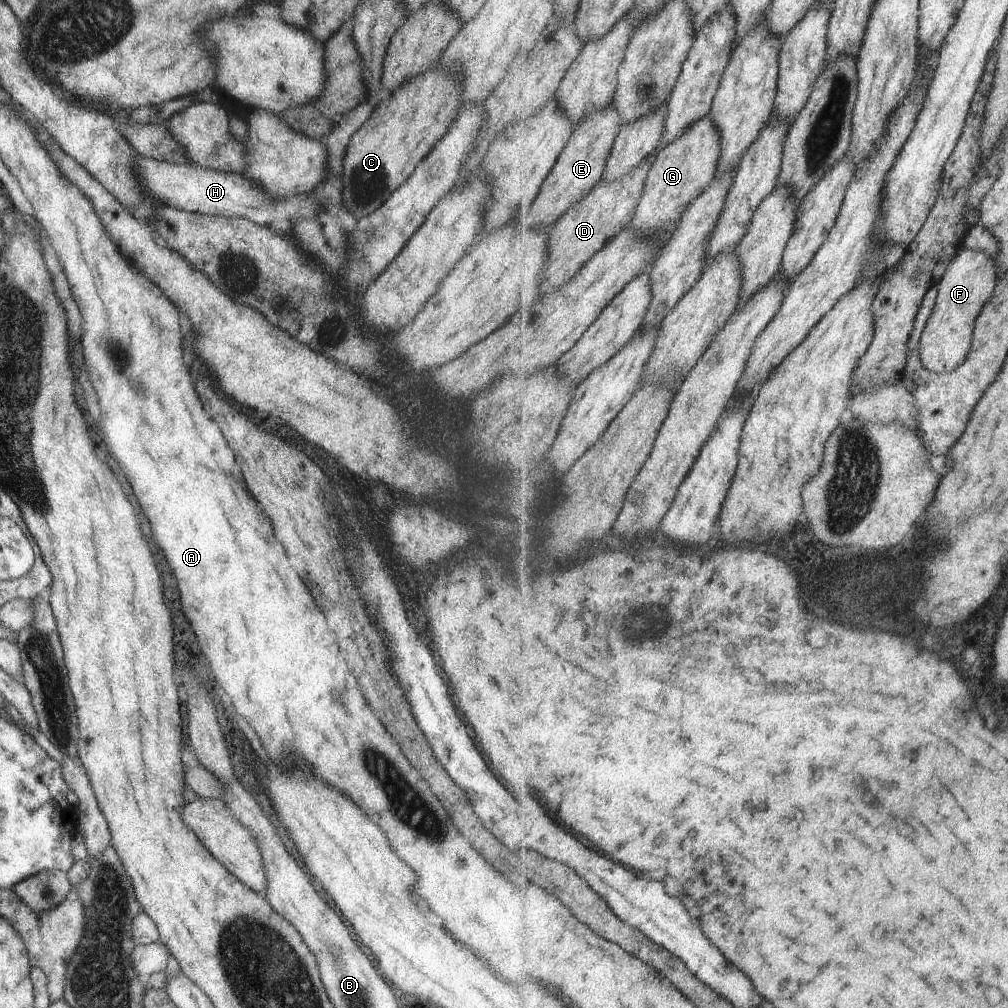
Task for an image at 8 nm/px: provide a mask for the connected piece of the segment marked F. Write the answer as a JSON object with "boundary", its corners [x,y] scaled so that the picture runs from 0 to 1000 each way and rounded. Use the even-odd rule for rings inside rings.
{"boundary":[[[953,246],[940,270],[931,280],[929,303],[913,337],[913,356],[922,367],[944,370],[960,357],[969,314],[984,298],[990,277],[989,260],[984,253]]]}

